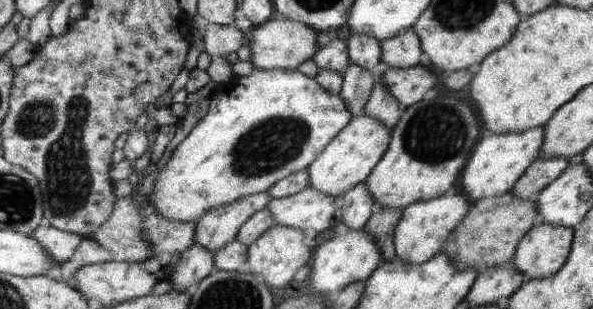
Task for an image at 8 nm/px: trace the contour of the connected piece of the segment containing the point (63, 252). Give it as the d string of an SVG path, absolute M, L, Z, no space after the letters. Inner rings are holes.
M37 226L31 235L40 246L58 263L65 263L75 253L82 236L63 231L55 226Z

